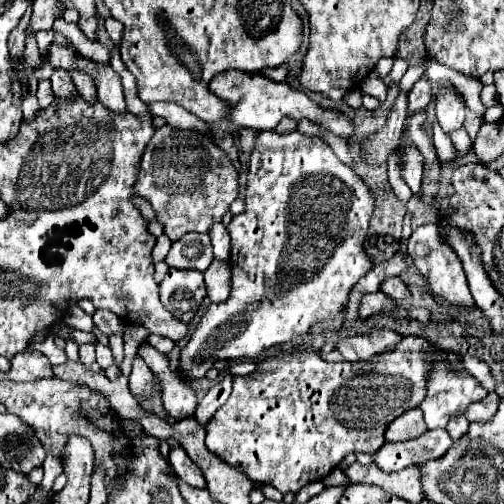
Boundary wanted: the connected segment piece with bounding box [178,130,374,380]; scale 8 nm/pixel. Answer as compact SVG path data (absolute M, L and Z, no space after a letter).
M274 130L258 132L248 166L246 210L226 226L232 238L232 292L228 300L212 304L200 318L180 352L178 372L190 380L198 380L206 376L216 360L258 358L270 346L310 332L312 324L334 320L356 280L372 268L372 258L364 252L364 236L372 210L374 196L368 186L352 168L336 158L322 138L306 136L298 130L284 134Z

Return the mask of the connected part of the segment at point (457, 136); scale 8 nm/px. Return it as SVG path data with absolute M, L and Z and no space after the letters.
M458 128L458 132L452 132L450 138L452 138L454 148L456 148L460 154L466 154L466 152L472 148L472 140L470 140L466 128Z

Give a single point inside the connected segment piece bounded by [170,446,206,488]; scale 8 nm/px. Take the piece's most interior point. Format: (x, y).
(181, 464)

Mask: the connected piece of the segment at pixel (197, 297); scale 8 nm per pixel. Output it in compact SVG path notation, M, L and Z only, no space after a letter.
M170 268L160 284L160 300L164 308L184 324L194 318L204 296L206 286L200 272L178 272L176 268Z

